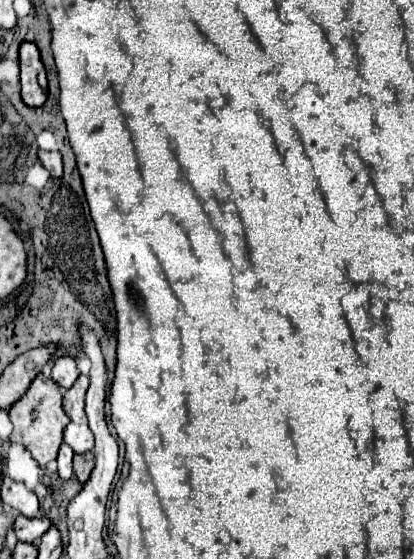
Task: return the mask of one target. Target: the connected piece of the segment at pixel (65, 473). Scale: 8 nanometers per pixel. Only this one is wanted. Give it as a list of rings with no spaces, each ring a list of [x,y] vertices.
[[[62,444],[60,446],[60,452],[58,452],[58,476],[62,478],[62,480],[68,480],[68,478],[72,478],[72,456],[74,456],[74,452],[72,452],[72,448],[70,446],[66,446],[66,444]]]

